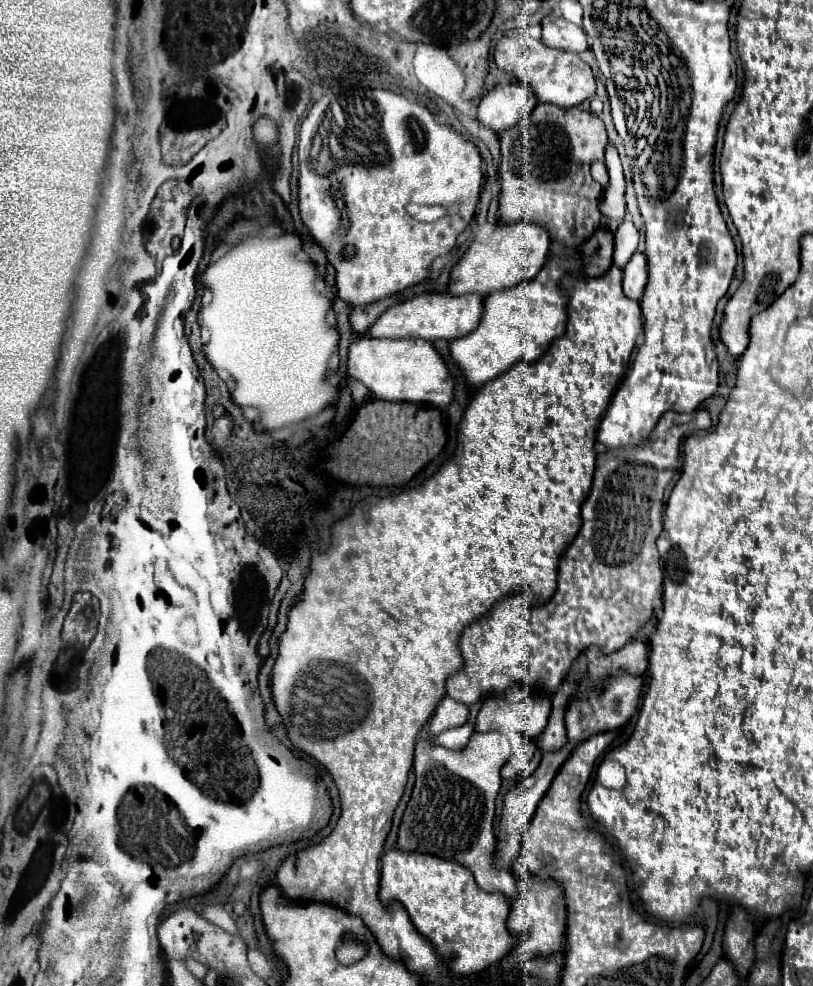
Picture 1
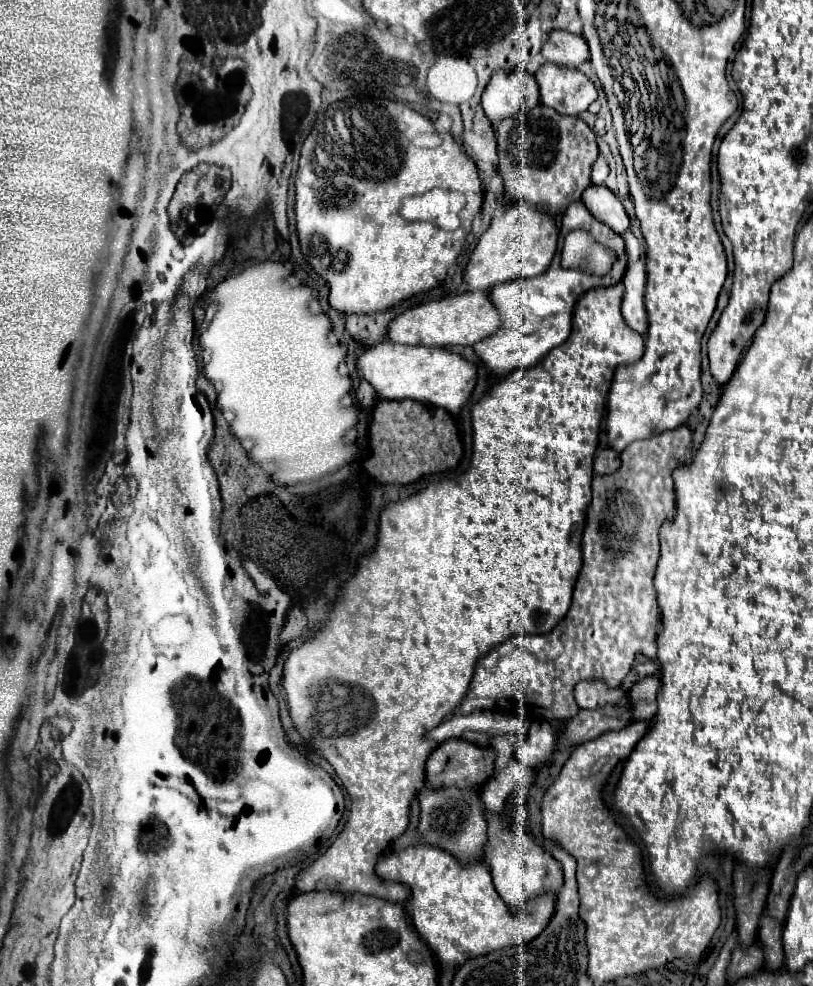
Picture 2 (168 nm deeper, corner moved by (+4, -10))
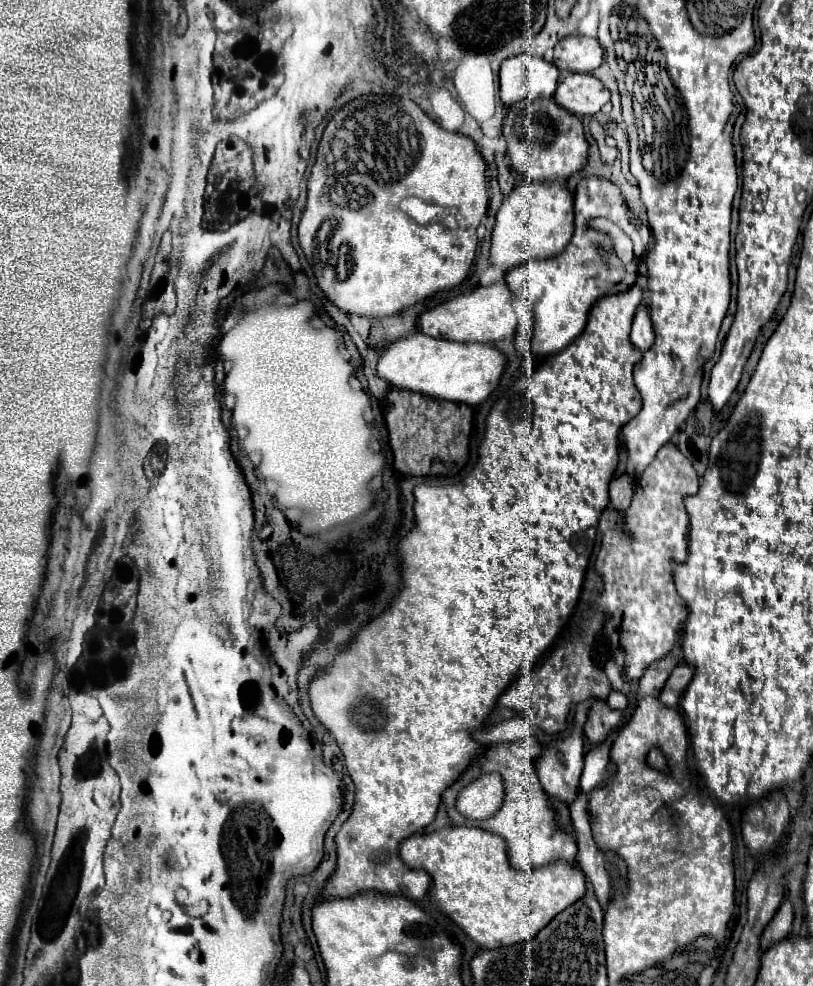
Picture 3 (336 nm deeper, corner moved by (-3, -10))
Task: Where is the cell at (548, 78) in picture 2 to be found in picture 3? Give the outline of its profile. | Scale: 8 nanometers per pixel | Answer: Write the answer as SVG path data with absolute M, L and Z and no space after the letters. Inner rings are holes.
M568 74L558 84L554 100L576 116L588 116L610 102L610 90L592 74Z

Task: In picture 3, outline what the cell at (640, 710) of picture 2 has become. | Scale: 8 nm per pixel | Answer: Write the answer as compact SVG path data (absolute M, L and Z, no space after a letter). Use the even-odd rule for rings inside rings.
M686 662L678 664L676 670L670 674L668 682L664 684L664 690L660 692L660 700L664 704L676 704L676 702L680 702L684 690L688 688L688 682L692 680L692 674L694 674L694 670L692 670L690 664L686 664Z

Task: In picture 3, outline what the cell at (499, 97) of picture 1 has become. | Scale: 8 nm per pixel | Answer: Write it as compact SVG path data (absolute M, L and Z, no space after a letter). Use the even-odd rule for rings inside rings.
M518 54L500 66L500 98L504 106L520 100L550 98L558 84L558 68L544 58Z

